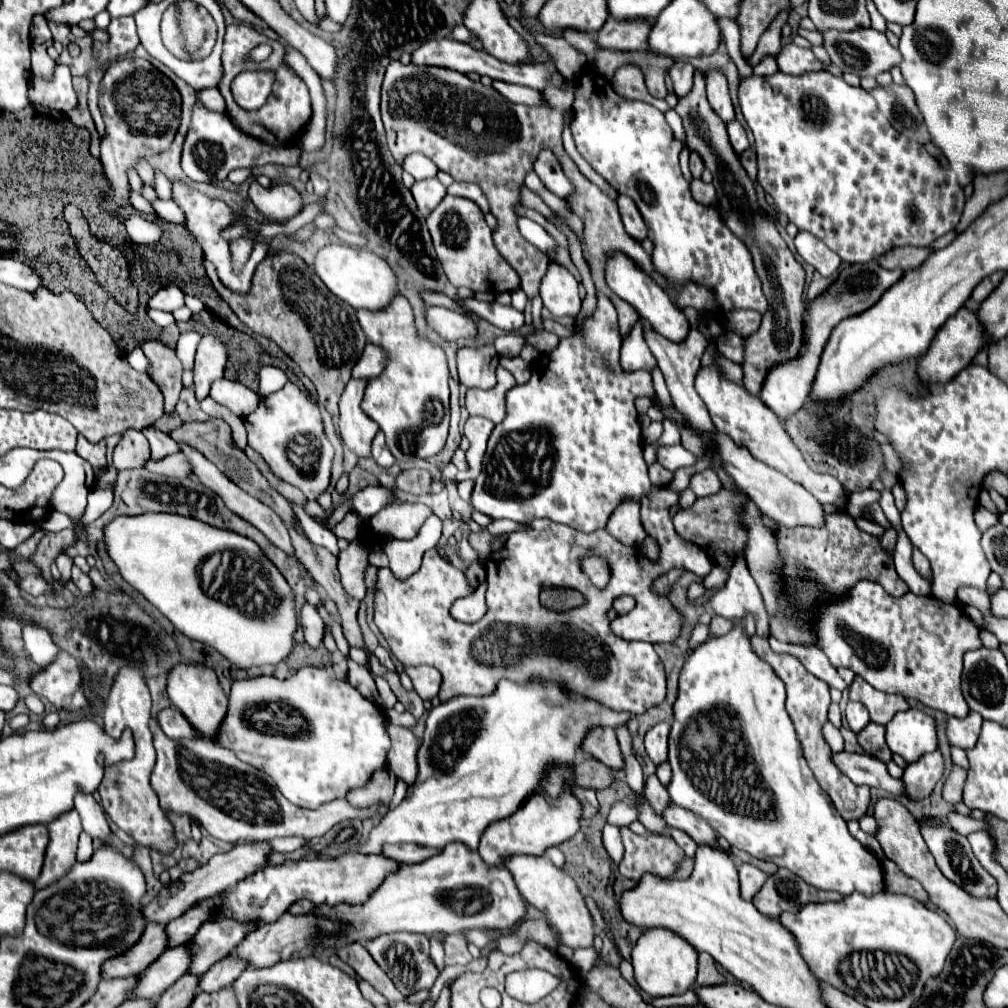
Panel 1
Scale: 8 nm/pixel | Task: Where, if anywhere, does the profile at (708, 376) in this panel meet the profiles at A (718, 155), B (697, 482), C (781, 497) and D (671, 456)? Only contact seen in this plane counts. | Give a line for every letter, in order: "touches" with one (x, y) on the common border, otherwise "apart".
A: touches (749, 392)
B: apart
C: touches (771, 466)
D: apart

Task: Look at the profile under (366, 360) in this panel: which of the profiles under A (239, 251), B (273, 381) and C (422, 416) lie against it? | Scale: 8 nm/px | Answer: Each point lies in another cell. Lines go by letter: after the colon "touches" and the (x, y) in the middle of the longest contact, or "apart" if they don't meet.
A: apart
B: apart
C: touches (387, 356)

